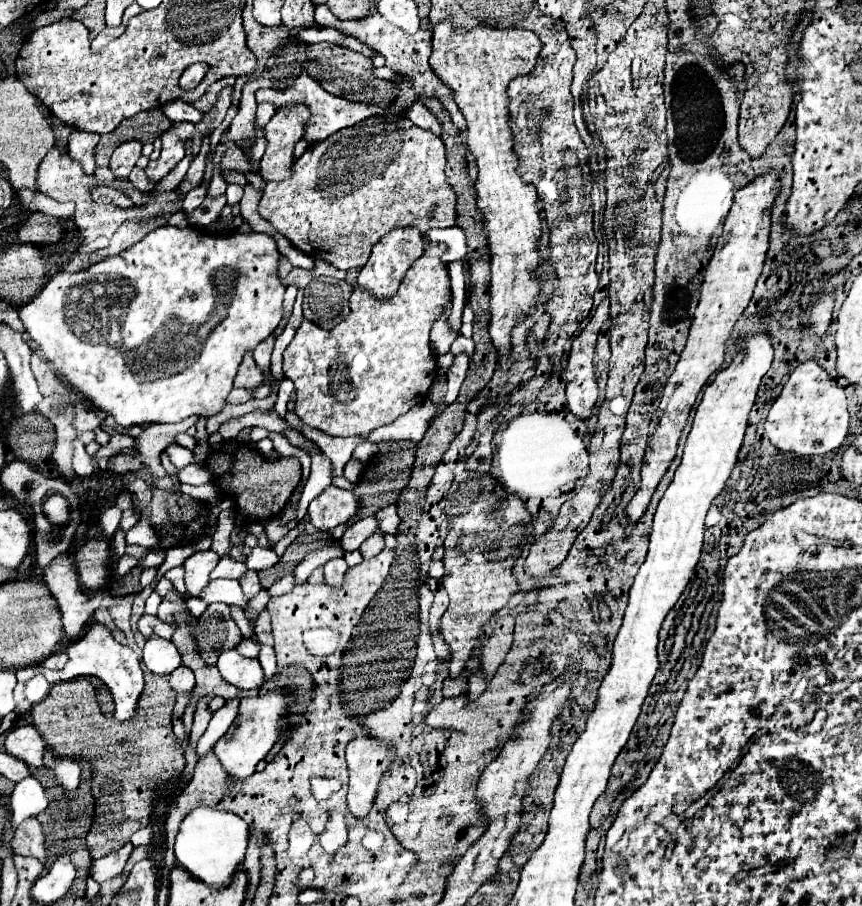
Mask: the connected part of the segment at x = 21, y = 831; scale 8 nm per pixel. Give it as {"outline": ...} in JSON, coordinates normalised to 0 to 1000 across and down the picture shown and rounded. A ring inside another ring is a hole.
{"outline":[[[35,901],[23,912],[19,912],[14,923],[14,938],[26,945],[39,945],[49,951],[53,951],[53,938],[51,938],[51,918],[46,907]]]}

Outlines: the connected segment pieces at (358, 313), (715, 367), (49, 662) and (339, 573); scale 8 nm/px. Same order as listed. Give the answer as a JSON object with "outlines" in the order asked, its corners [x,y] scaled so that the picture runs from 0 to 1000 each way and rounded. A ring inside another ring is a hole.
{"outlines":[[[[499,267],[492,280],[483,285],[473,296],[459,327],[448,333],[441,333],[427,322],[413,318],[406,327],[406,349],[383,366],[369,362],[357,353],[350,353],[339,377],[329,386],[329,415],[341,422],[341,455],[353,468],[369,472],[383,481],[427,481],[427,477],[434,472],[457,466],[478,448],[494,442],[497,428],[503,422],[508,406],[506,389],[499,380],[499,364],[503,355],[517,344],[517,336],[522,333],[524,325],[520,291],[513,289],[513,283],[517,278],[517,269]]],[[[886,192],[877,199],[872,199],[868,205],[854,212],[852,225],[847,230],[847,236],[840,245],[840,254],[835,258],[835,265],[828,274],[828,280],[817,298],[817,311],[812,318],[812,333],[807,338],[807,347],[800,360],[798,377],[789,391],[789,397],[784,402],[784,408],[775,417],[770,426],[770,437],[763,448],[763,453],[756,459],[754,477],[752,477],[752,492],[747,499],[747,512],[745,512],[745,532],[738,541],[735,550],[724,561],[729,578],[726,589],[733,587],[733,583],[740,578],[745,567],[749,565],[754,550],[773,523],[777,510],[784,503],[787,483],[796,470],[798,457],[805,448],[807,437],[812,430],[821,424],[821,419],[838,406],[840,393],[845,386],[845,373],[849,369],[852,358],[861,349],[863,340],[868,338],[872,322],[877,318],[877,311],[884,302],[884,291],[891,276],[891,258],[893,258],[893,230],[905,210],[905,201],[900,192]]],[[[65,720],[65,722],[56,724],[56,726],[49,731],[49,735],[56,737],[56,740],[72,740],[77,731],[79,731],[79,724],[77,724],[74,720]]],[[[399,616],[381,618],[381,620],[376,623],[376,640],[378,640],[378,645],[383,645],[383,647],[394,647],[401,629],[404,629],[404,623],[399,620]]]]}

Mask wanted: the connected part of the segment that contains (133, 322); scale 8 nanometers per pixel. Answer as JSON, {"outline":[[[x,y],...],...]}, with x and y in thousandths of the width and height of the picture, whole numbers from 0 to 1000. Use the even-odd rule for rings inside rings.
{"outline":[[[183,249],[176,256],[172,256],[162,267],[158,267],[153,274],[135,280],[123,283],[121,287],[107,291],[102,298],[79,302],[67,300],[53,316],[46,320],[35,333],[19,338],[19,344],[30,362],[30,366],[37,371],[42,380],[42,389],[53,395],[63,408],[70,422],[79,424],[84,430],[95,435],[109,450],[121,453],[128,457],[139,470],[160,470],[160,468],[193,468],[193,466],[211,466],[218,459],[237,459],[244,461],[253,457],[262,448],[262,437],[269,430],[269,419],[274,415],[274,408],[281,400],[281,393],[285,386],[295,386],[299,377],[304,377],[309,371],[313,371],[327,351],[327,329],[329,329],[329,313],[323,307],[323,276],[320,267],[311,258],[278,258],[269,256],[265,260],[248,260],[241,256],[234,256],[230,252],[204,252],[204,249]]]}

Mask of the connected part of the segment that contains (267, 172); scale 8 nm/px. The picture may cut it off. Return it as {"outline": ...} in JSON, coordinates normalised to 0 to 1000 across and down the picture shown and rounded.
{"outline":[[[332,115],[316,132],[306,139],[306,148],[311,152],[311,163],[302,179],[302,194],[306,199],[332,199],[336,194],[336,183],[341,181],[339,168],[341,159],[353,148],[353,137],[357,135],[360,124],[350,115]]]}

